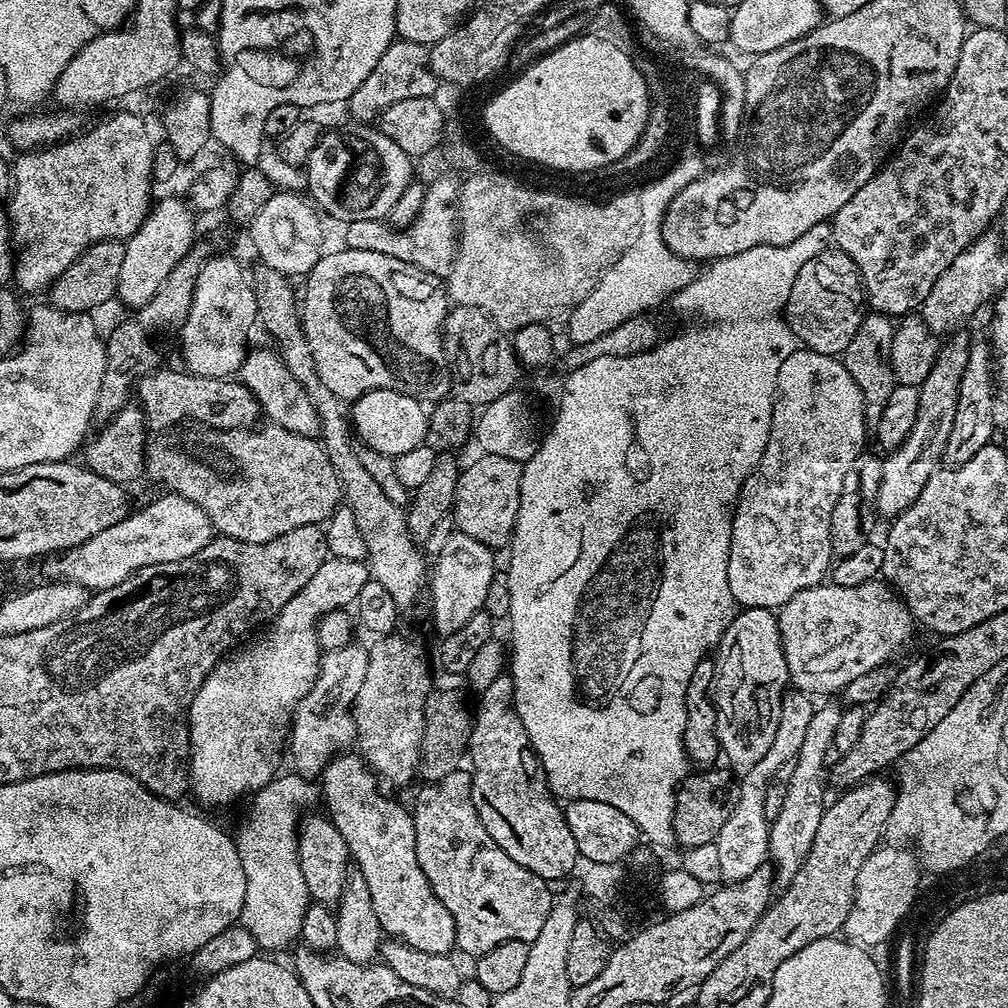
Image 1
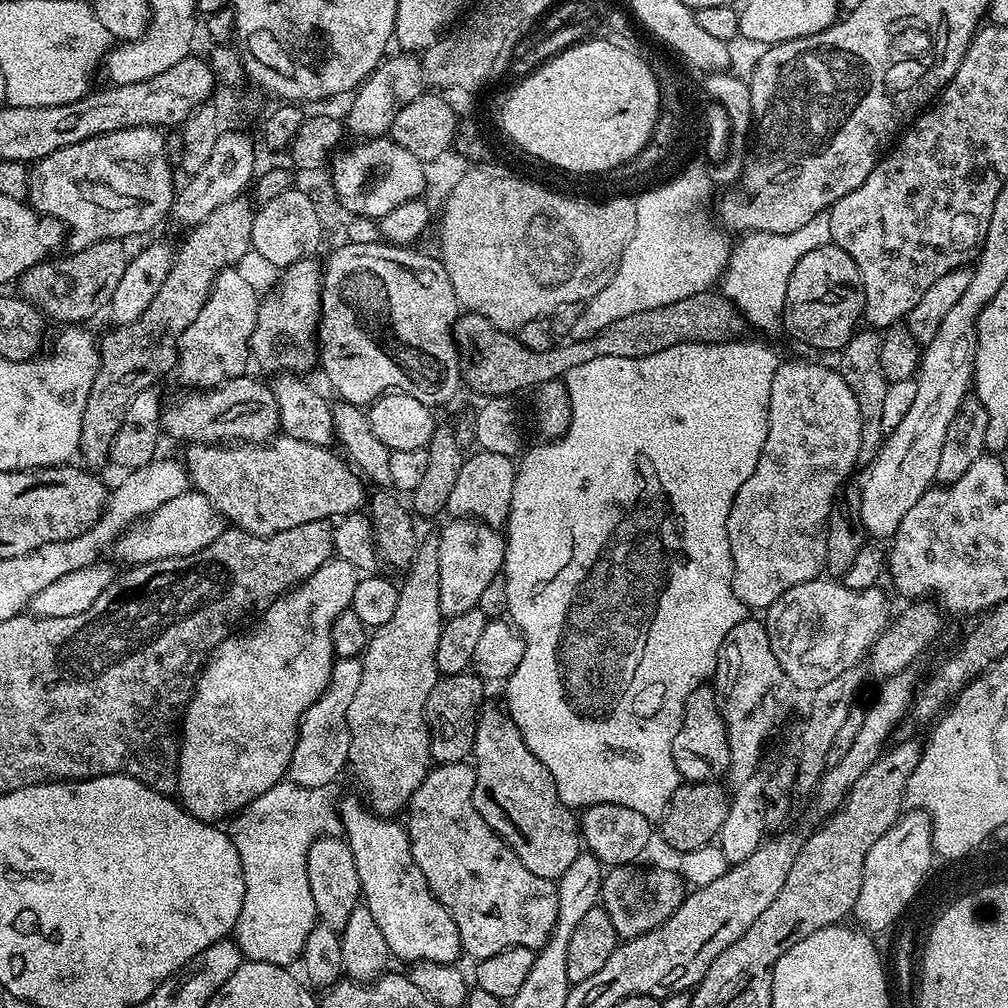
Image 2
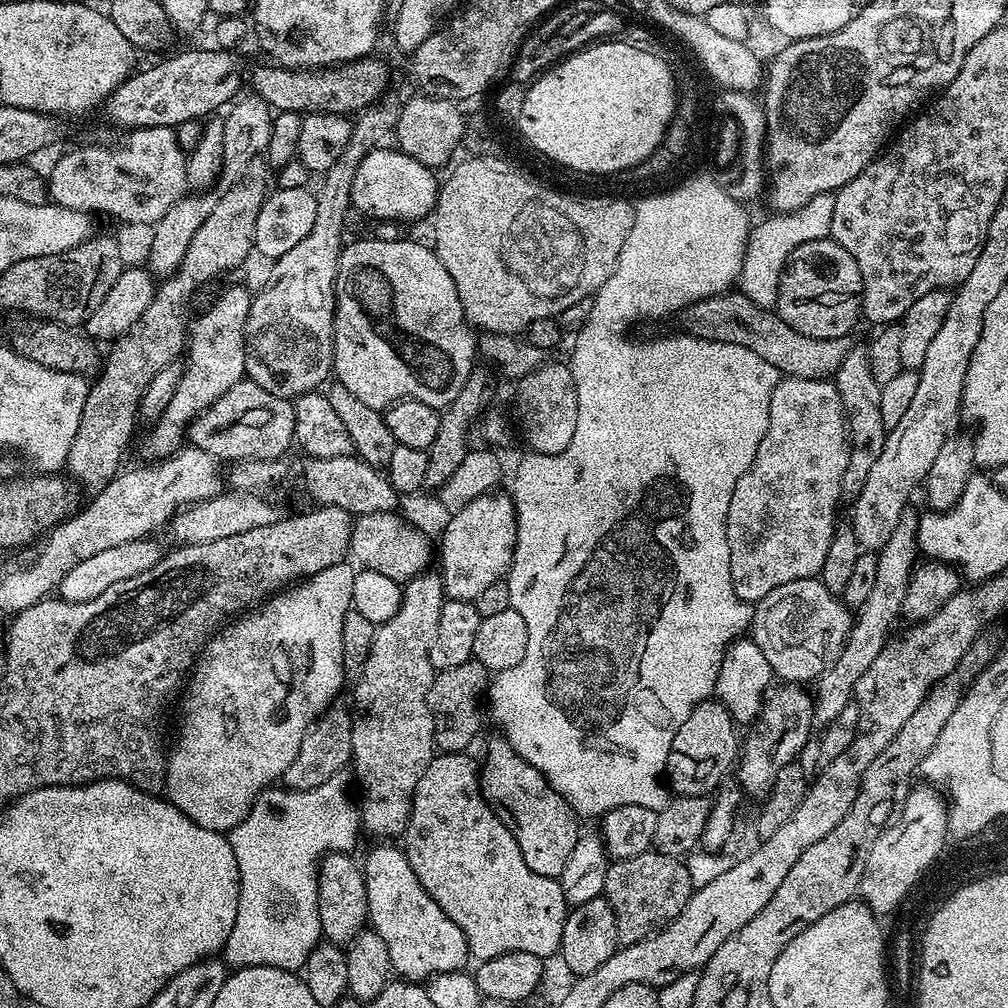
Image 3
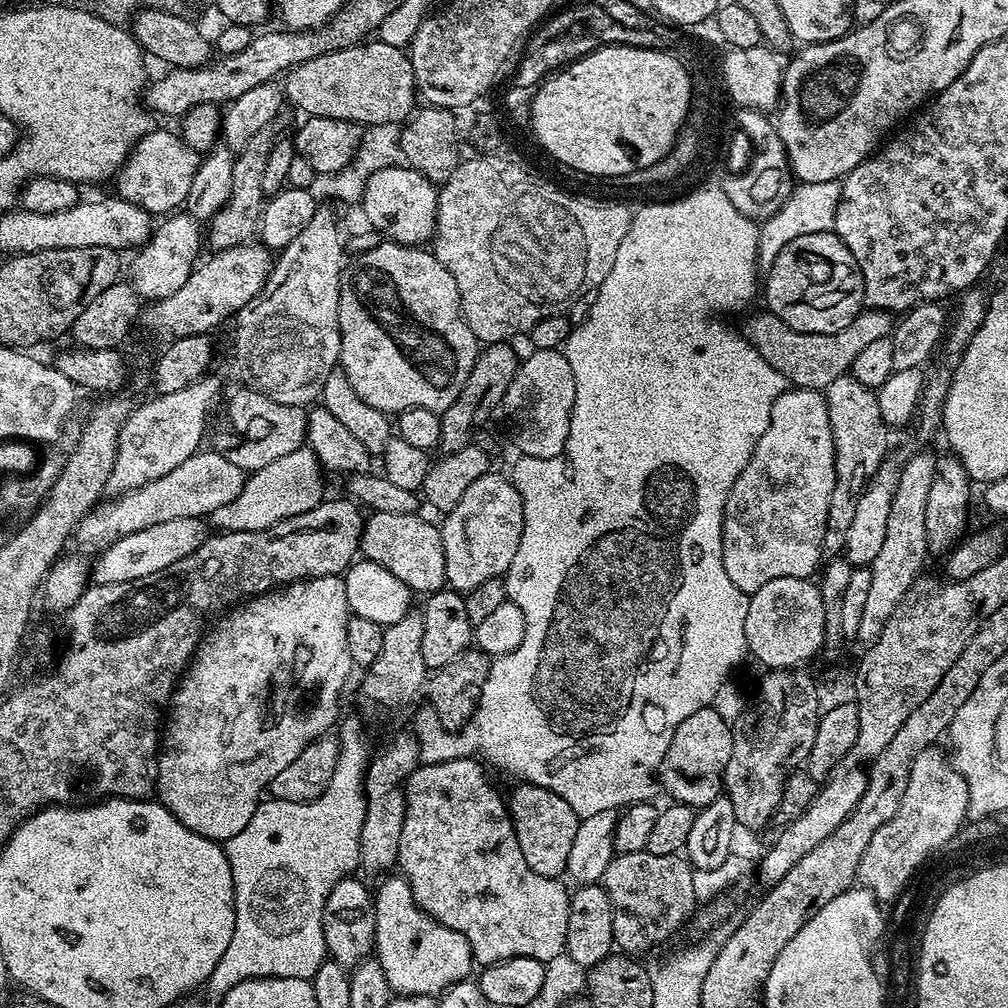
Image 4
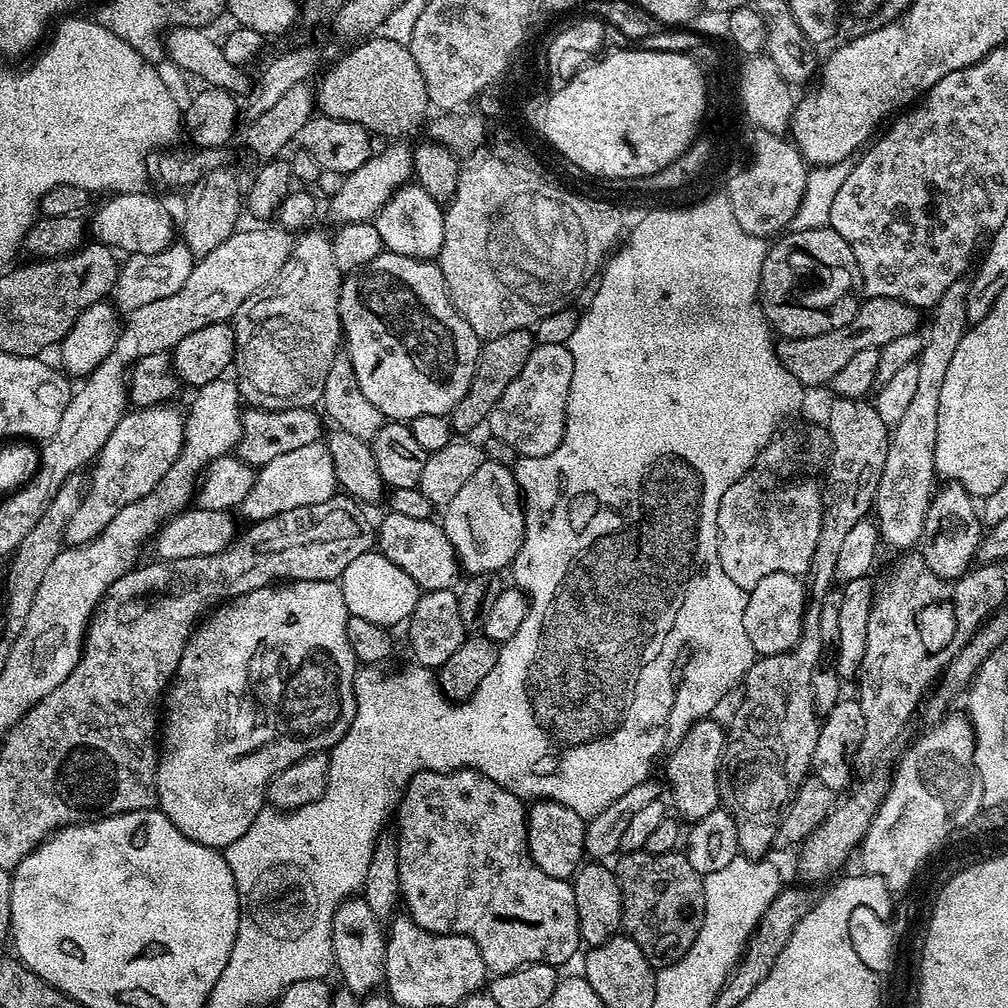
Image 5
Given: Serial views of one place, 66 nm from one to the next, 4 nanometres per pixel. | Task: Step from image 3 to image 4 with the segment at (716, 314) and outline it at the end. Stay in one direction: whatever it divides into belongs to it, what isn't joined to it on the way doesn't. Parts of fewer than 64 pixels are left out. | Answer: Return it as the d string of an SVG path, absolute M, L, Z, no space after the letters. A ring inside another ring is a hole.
M865 307L850 322L850 326L838 330L838 334L806 334L786 326L767 310L756 312L742 327L742 335L774 366L778 374L788 379L789 385L797 388L827 390L834 378L849 375L852 363L862 354L865 346L878 342L883 336L891 337L894 331L894 316L877 308Z

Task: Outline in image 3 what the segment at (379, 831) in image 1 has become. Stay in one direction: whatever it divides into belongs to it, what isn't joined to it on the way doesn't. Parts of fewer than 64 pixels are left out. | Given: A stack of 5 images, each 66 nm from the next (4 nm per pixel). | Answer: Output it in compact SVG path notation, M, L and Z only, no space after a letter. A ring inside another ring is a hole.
M380 842L362 860L368 891L368 919L371 931L378 933L390 950L393 973L409 982L427 982L440 972L459 972L470 960L468 943L458 926L426 894L418 874L410 866L403 847Z

